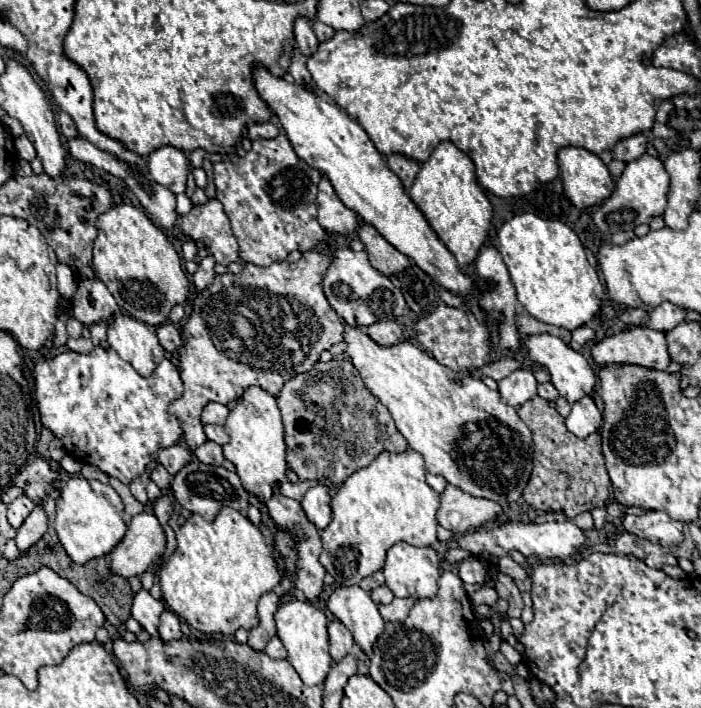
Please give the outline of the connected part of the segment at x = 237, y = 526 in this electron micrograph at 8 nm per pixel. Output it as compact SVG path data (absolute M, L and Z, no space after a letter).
M221 508L213 522L203 520L199 514L191 514L187 522L177 530L177 548L159 574L159 586L165 604L177 616L185 618L191 628L201 630L203 634L231 636L237 632L237 628L251 630L259 622L257 600L275 584L279 584L279 572L271 550L267 548L263 532L233 508Z

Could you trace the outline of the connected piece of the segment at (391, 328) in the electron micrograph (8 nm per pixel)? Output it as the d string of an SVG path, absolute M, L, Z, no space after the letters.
M379 322L379 324L371 324L365 328L367 336L371 340L375 340L379 346L393 346L401 340L401 328L395 322Z

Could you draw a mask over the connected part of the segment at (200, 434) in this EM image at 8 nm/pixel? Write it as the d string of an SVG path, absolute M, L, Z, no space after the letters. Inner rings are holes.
M303 252L301 260L295 264L279 262L271 264L269 268L245 264L241 274L227 272L223 276L215 276L213 284L197 294L193 302L193 314L189 316L187 324L181 326L183 346L177 350L177 370L183 380L183 394L169 404L169 414L175 416L181 424L183 438L191 450L207 440L201 422L201 412L205 404L237 402L251 386L277 396L285 382L289 382L295 374L309 372L323 350L329 350L333 344L343 340L343 322L339 320L339 316L335 316L335 310L329 306L321 288L327 264L327 252ZM223 336L227 344L221 344Z

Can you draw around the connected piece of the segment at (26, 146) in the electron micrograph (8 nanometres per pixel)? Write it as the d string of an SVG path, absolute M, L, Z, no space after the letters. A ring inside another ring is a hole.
M26 136L17 137L15 146L20 158L31 161L36 157L35 148Z

